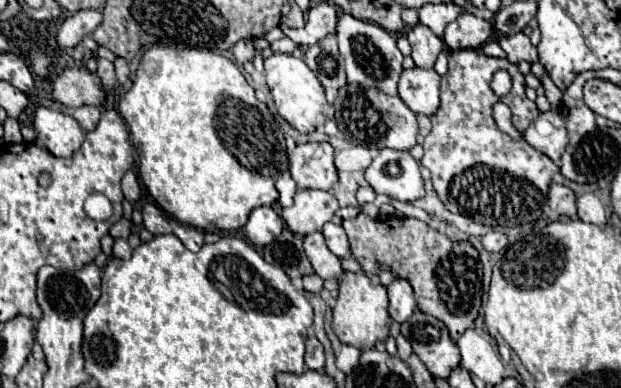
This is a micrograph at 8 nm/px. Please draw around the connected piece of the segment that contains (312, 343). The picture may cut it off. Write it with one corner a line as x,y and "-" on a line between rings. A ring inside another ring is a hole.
308,337
306,341
306,367
312,371
324,371
324,349
316,337

